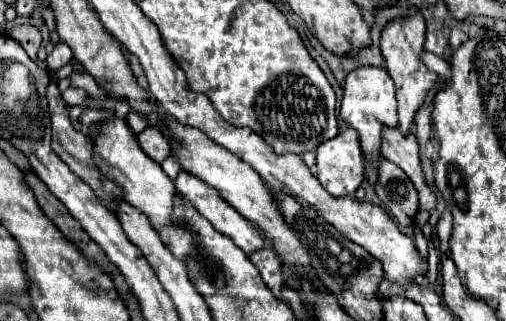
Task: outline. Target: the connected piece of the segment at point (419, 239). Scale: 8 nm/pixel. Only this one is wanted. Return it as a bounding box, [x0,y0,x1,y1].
[413,223,428,259]

